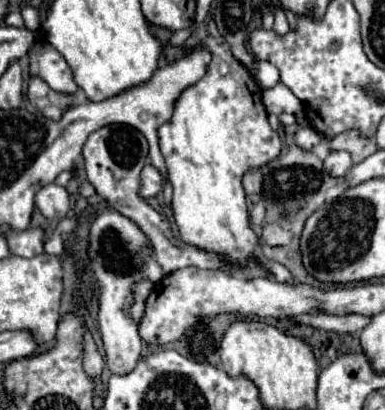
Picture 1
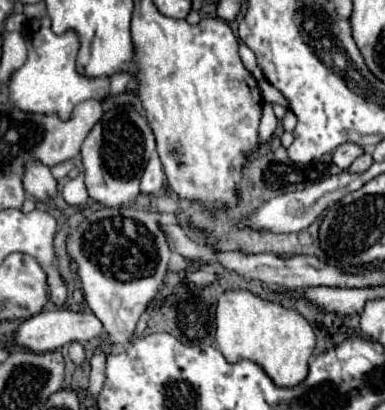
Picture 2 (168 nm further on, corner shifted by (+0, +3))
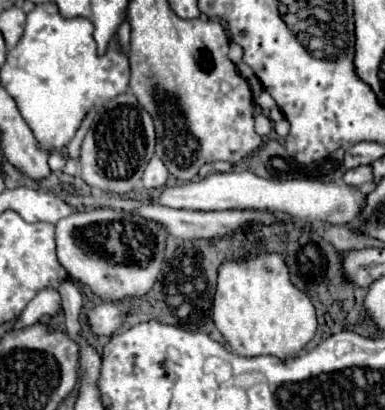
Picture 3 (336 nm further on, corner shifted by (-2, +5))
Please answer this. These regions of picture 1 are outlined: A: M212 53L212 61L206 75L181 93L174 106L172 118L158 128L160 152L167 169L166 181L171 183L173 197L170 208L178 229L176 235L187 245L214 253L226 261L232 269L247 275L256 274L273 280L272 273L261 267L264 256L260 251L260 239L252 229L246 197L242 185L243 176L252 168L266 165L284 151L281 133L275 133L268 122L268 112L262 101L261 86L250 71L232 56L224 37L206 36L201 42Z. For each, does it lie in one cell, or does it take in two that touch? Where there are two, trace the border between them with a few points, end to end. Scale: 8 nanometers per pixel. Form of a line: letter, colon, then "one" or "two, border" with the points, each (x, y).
A: one

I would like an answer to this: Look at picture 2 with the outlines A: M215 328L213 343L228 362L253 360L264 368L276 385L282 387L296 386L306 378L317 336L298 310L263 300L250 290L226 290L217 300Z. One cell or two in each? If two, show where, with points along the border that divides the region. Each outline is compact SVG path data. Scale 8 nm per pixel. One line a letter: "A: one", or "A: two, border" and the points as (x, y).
A: one

